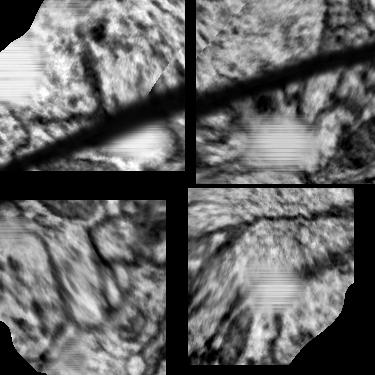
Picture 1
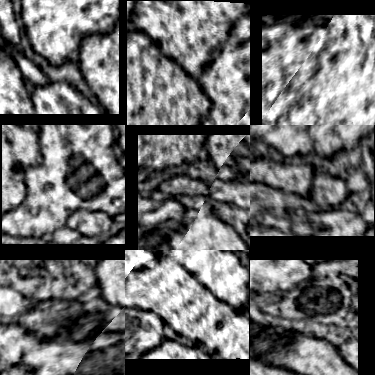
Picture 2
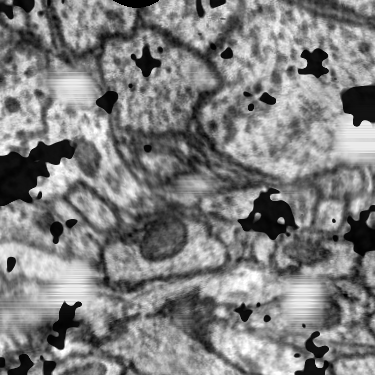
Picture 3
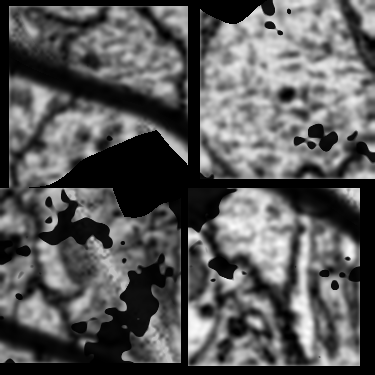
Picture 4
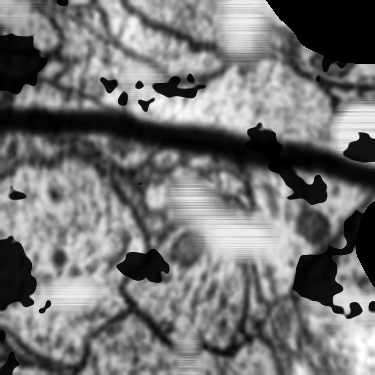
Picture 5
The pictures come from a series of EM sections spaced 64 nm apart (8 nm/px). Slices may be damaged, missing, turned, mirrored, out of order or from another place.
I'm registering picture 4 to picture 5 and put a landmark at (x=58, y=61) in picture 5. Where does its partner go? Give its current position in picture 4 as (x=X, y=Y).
(x=7, y=225)

